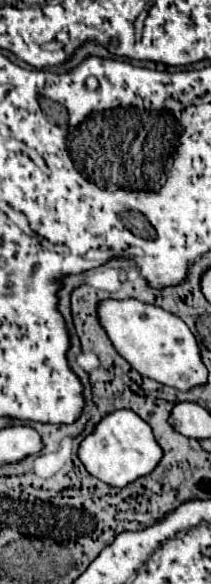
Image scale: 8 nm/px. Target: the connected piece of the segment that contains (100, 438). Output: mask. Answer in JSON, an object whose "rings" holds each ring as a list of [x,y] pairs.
{"rings":[[[118,409],[102,417],[94,431],[82,439],[78,447],[78,457],[86,471],[96,479],[112,487],[124,487],[136,481],[138,477],[148,475],[162,459],[162,449],[158,447],[152,429],[146,421],[142,421],[130,409]]]}

